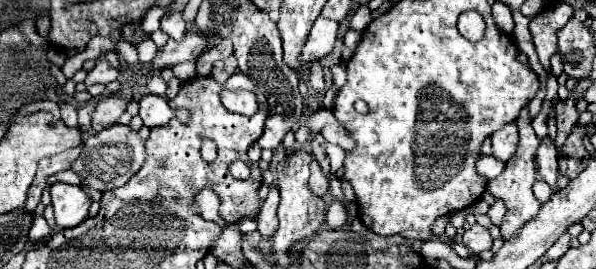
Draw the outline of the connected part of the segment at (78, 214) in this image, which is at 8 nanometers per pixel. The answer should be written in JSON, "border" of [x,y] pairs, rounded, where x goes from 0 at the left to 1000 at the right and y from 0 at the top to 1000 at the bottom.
{"border":[[[92,677],[86,691],[86,743],[92,773],[92,818],[102,848],[122,848],[146,810],[153,766],[149,721],[136,691]]]}

